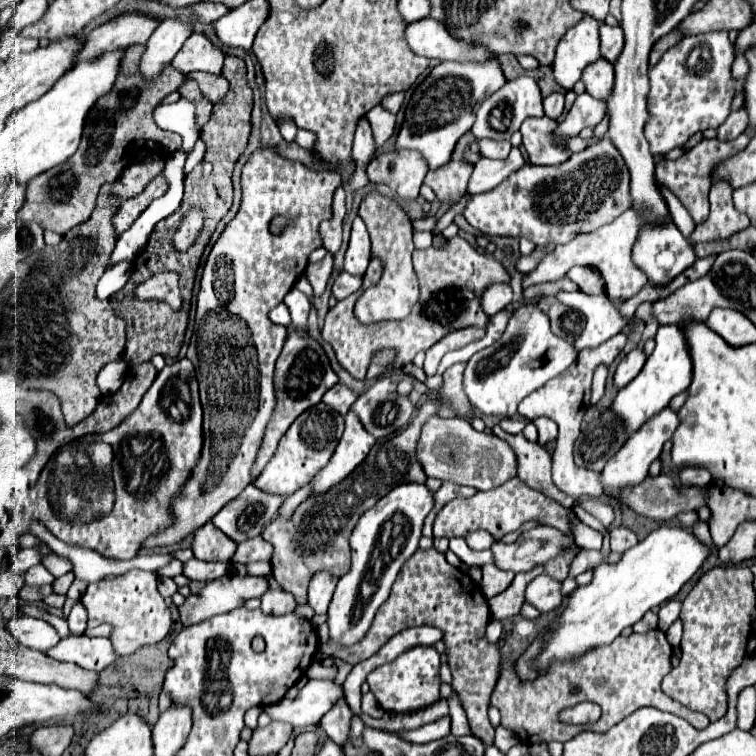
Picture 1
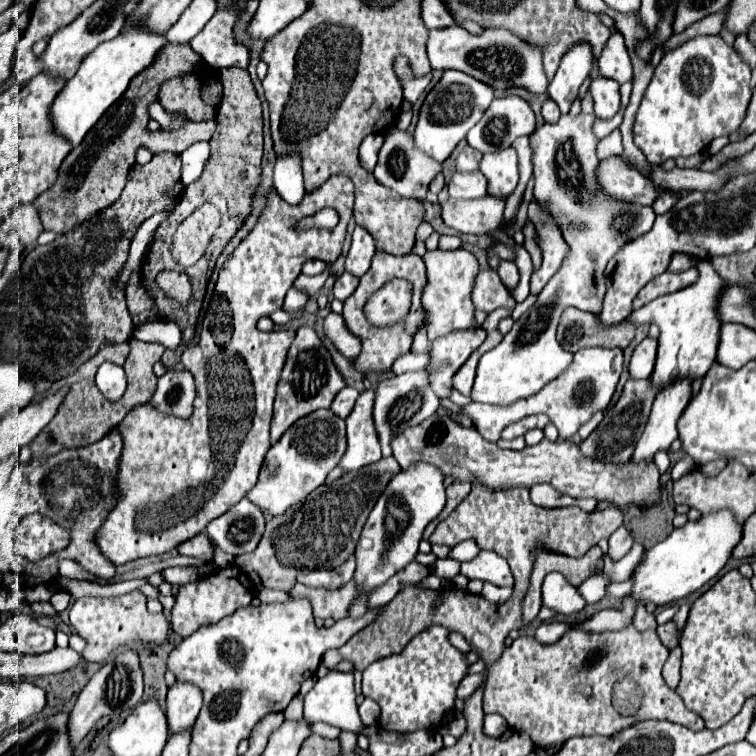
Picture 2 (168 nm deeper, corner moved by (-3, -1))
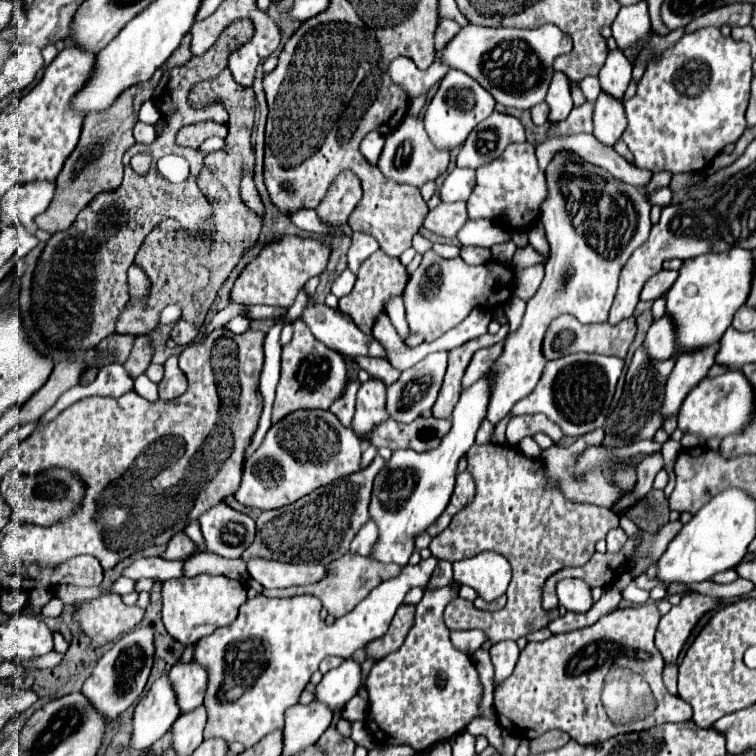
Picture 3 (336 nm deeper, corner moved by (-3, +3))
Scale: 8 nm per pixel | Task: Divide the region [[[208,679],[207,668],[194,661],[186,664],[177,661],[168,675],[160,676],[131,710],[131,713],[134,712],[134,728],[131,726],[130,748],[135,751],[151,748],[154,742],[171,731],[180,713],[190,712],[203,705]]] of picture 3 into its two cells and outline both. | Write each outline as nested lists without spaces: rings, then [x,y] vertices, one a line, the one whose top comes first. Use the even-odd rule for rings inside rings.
[[[177,661],[168,673],[168,677],[181,713],[190,712],[203,705],[209,679],[207,668],[194,661],[186,664]]]
[[[168,675],[160,676],[143,697],[137,701],[131,713],[134,712],[134,728],[131,726],[131,749],[143,751],[152,747],[164,734],[171,731],[172,725],[180,717],[181,708],[173,690]]]

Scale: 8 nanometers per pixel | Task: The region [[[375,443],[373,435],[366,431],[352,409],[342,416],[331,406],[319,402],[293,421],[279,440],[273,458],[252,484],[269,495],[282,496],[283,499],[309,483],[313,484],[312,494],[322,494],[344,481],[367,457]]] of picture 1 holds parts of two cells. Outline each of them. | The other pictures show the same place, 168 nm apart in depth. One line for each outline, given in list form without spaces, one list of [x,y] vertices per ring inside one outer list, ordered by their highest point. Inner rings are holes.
[[[319,402],[301,413],[289,427],[279,444],[273,458],[263,468],[252,484],[269,495],[282,496],[283,499],[293,495],[297,489],[305,487],[314,475],[325,467],[331,459],[337,444],[344,432],[344,416],[337,413],[331,406]]]
[[[352,409],[344,415],[344,432],[325,467],[313,476],[312,494],[329,491],[337,483],[344,481],[352,471],[367,457],[375,445],[373,435],[362,426],[361,420]]]

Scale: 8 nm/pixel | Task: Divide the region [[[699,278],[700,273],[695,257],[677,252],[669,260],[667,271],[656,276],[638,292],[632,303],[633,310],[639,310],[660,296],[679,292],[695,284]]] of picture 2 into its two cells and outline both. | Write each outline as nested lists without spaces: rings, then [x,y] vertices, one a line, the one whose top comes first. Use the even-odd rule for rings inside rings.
[[[677,252],[669,260],[668,273],[680,273],[689,268],[697,267],[697,261],[692,255]]]
[[[698,267],[689,268],[680,273],[668,273],[664,271],[663,274],[656,276],[649,284],[646,284],[634,298],[632,303],[633,310],[639,310],[642,306],[652,302],[655,298],[672,294],[672,292],[679,292],[687,286],[695,284],[700,278]]]

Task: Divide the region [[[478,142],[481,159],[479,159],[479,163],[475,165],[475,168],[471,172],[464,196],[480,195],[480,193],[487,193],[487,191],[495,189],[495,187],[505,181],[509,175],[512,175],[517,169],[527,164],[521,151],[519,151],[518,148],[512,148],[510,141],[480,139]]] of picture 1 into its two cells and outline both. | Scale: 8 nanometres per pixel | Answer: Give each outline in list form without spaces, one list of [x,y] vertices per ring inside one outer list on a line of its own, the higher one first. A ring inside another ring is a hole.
[[[480,139],[479,150],[481,157],[493,160],[507,159],[512,145],[510,141],[497,141],[492,139]]]
[[[511,148],[507,159],[493,160],[481,157],[471,172],[464,196],[475,196],[495,189],[513,172],[525,166],[526,161],[518,148]]]

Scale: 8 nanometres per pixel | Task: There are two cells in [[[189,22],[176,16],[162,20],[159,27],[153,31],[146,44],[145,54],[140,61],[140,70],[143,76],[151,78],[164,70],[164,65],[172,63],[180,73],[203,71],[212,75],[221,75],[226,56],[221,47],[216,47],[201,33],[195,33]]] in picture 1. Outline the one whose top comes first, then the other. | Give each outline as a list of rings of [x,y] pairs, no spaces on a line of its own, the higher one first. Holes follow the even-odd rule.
[[[178,16],[162,20],[147,41],[145,54],[140,61],[142,75],[147,78],[159,75],[164,65],[172,63],[193,30],[189,22]]]
[[[193,32],[175,55],[172,65],[184,74],[203,71],[221,75],[225,56],[221,47],[212,45],[201,33]]]

